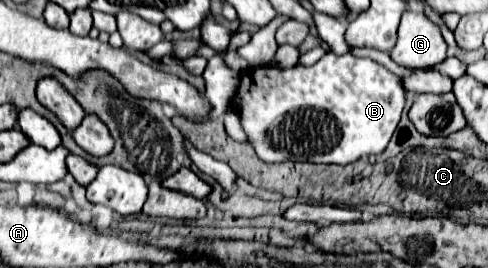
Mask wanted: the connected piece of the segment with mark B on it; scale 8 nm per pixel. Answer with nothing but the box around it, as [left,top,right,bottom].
[231,54,403,164]

